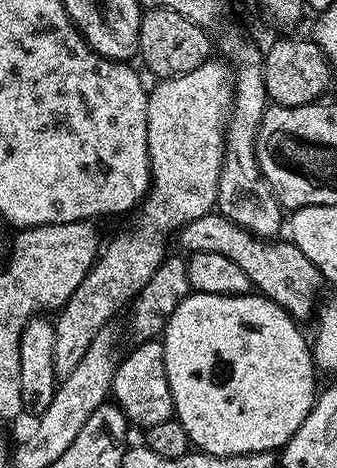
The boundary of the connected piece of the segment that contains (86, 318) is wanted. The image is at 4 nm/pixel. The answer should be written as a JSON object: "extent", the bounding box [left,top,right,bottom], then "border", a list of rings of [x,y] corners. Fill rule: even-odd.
{"extent":[53,58,233,381],"border":[[[211,58],[203,66],[191,70],[187,74],[170,76],[152,85],[147,102],[147,150],[149,151],[149,191],[141,201],[132,217],[133,225],[125,228],[109,245],[100,249],[97,263],[79,282],[79,290],[71,294],[68,302],[60,308],[53,320],[55,330],[55,354],[53,366],[58,381],[65,380],[79,366],[83,354],[87,354],[87,346],[110,323],[109,319],[120,310],[121,306],[140,292],[142,286],[155,274],[167,255],[165,243],[170,243],[177,229],[187,222],[195,222],[195,218],[203,218],[203,214],[214,211],[217,203],[217,187],[219,186],[219,170],[223,166],[223,146],[225,145],[225,122],[227,109],[233,103],[233,85],[231,72],[220,59]]]}

